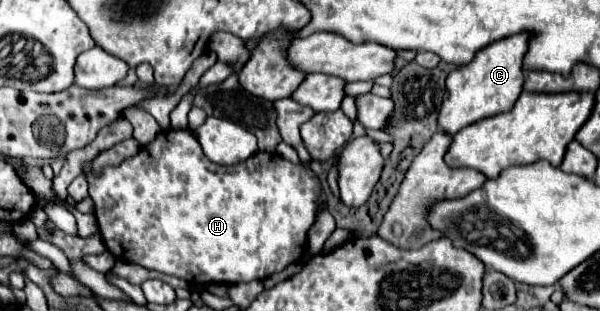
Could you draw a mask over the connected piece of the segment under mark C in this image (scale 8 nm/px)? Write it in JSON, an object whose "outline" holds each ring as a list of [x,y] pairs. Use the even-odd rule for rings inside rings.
{"outline":[[[512,35],[502,41],[496,41],[476,53],[476,57],[452,71],[446,79],[446,99],[442,101],[440,109],[440,131],[446,135],[456,135],[462,127],[468,127],[480,119],[510,111],[516,103],[518,95],[522,93],[524,71],[522,71],[522,55],[526,51],[526,37]]]}

